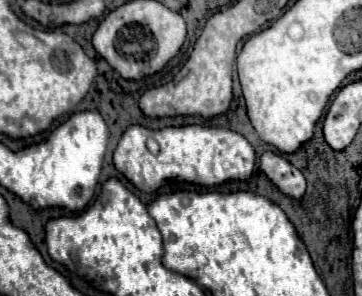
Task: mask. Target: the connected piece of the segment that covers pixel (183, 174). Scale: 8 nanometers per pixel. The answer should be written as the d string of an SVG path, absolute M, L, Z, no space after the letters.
M130 126L114 150L114 168L138 190L148 194L160 188L160 174L168 174L170 180L208 188L230 180L248 180L254 170L254 150L244 136L226 128L182 126L148 130L144 126Z

